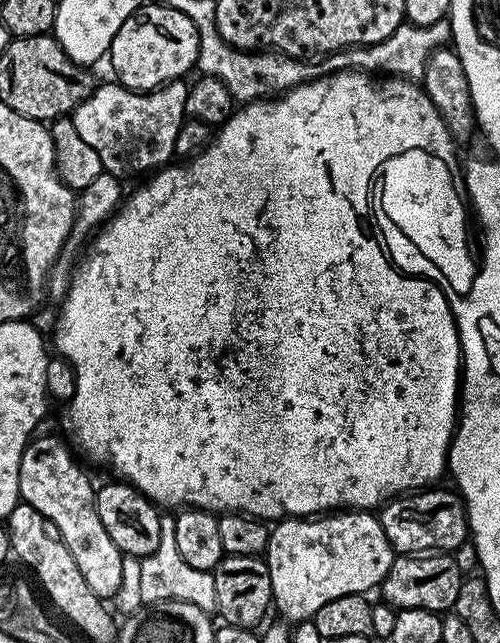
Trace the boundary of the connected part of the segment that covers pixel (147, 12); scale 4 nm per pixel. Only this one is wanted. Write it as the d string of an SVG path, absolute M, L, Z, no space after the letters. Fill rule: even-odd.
M162 2L141 3L140 8L118 26L118 34L114 34L110 61L116 71L115 79L136 92L150 92L171 80L187 77L187 72L196 68L199 41L194 22L190 22L182 10L174 10Z

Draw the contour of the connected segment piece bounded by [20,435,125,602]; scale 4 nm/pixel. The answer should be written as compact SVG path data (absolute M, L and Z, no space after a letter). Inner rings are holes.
M39 436L29 440L22 454L21 501L34 506L38 514L50 518L50 522L58 526L58 534L62 542L66 542L66 550L74 554L74 563L78 565L82 578L86 578L90 590L94 590L94 594L98 594L101 600L111 601L118 594L118 586L122 584L125 555L118 550L118 546L114 546L110 534L106 534L106 526L102 526L102 518L98 518L94 483L76 465L71 447L68 449L56 436Z

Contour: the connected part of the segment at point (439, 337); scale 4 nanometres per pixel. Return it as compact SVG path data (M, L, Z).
M355 70L331 72L328 76L320 76L317 80L291 88L283 96L255 100L253 104L237 107L232 115L219 125L218 131L202 151L187 162L172 162L153 171L145 179L149 180L137 192L132 192L129 196L127 193L123 203L91 237L87 245L88 253L85 254L84 261L77 266L76 273L68 284L68 293L64 296L60 317L56 320L55 351L57 348L68 359L69 366L76 371L76 393L68 404L68 424L72 427L73 438L76 439L75 447L80 447L96 464L112 464L121 481L131 484L161 509L180 510L185 506L205 508L208 512L217 514L254 516L265 522L279 522L285 518L315 518L333 510L376 510L401 494L435 485L439 481L436 479L442 474L445 475L448 466L448 448L452 445L452 436L456 432L458 397L462 391L460 335L456 329L456 319L448 295L440 289L437 282L442 279L444 271L461 267L460 247L470 238L470 208L458 183L456 144L448 133L447 123L449 124L449 121L434 106L434 102L430 102L419 83L387 74L377 78L367 72Z

